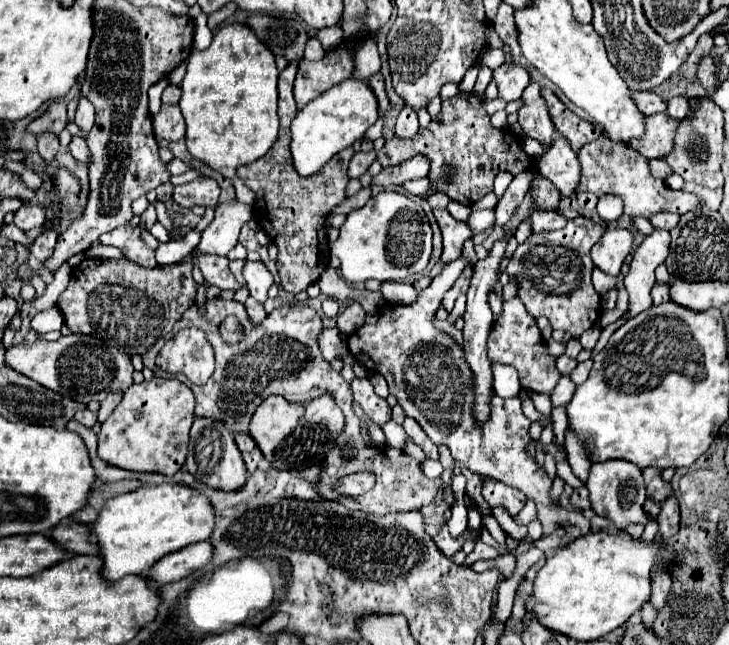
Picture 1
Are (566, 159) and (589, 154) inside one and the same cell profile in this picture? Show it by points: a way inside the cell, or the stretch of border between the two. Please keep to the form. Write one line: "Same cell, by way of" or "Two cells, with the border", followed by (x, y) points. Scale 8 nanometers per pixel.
Two cells, with the border (575, 193), (581, 173), (581, 167), (580, 162), (577, 158), (577, 152)

